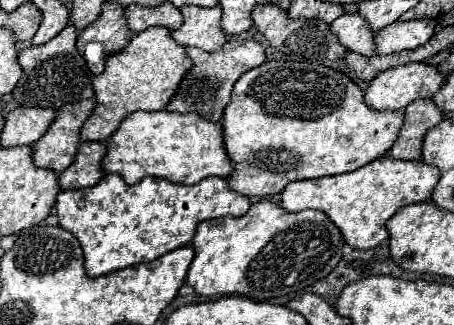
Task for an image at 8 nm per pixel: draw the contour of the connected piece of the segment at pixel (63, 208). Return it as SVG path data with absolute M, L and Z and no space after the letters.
M105 175L97 185L87 189L61 191L55 203L59 225L81 243L89 277L153 261L191 243L201 221L225 215L239 217L247 213L249 205L251 201L231 191L221 177L207 177L187 187L155 177L127 185L117 175Z

